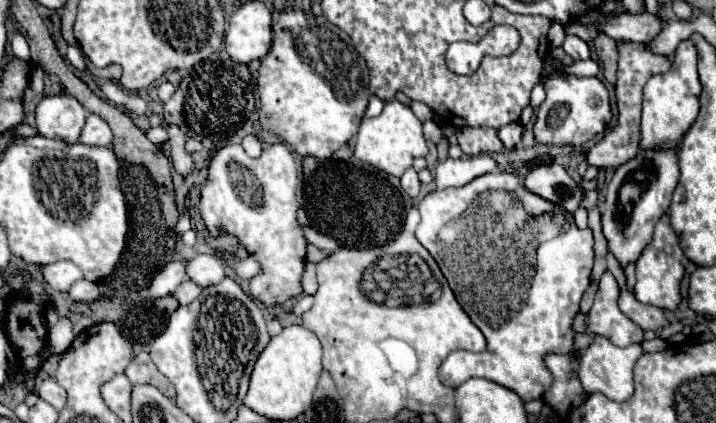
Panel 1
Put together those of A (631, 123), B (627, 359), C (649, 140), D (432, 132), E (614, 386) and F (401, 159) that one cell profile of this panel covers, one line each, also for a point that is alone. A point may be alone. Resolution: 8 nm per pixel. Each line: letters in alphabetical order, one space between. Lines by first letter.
A
B E
C
D
F

